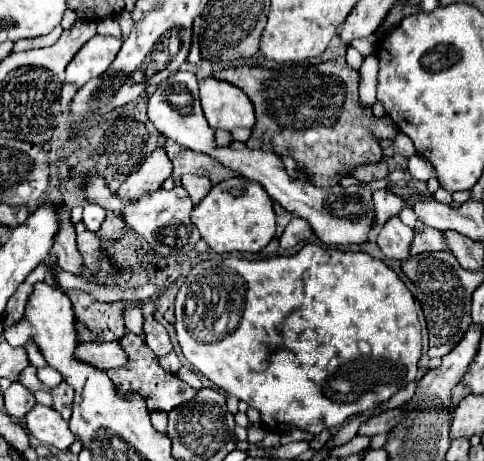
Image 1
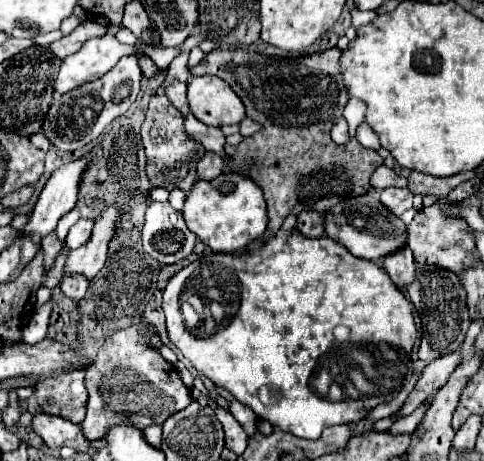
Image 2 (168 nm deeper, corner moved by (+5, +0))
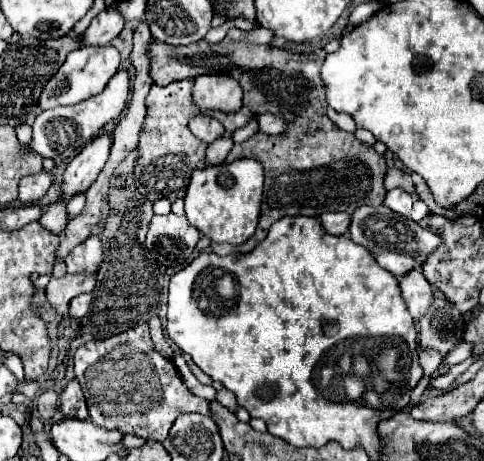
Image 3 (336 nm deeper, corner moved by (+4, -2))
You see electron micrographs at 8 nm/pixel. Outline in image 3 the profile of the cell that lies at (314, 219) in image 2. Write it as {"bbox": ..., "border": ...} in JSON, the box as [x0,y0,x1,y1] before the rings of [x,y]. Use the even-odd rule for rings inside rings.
{"bbox":[321,212,351,234],"border":[[[327,212],[321,216],[321,224],[329,234],[345,234],[351,224],[349,212]]]}

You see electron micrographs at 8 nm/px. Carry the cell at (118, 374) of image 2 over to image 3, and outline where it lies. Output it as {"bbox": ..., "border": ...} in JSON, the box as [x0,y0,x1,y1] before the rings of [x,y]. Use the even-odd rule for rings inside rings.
{"bbox":[75,324,209,442],"border":[[[139,324],[107,340],[85,342],[75,352],[75,378],[85,392],[89,420],[97,426],[119,428],[123,434],[135,434],[163,442],[173,422],[183,414],[209,414],[209,402],[193,396],[183,384],[175,364],[153,350],[149,324]]]}

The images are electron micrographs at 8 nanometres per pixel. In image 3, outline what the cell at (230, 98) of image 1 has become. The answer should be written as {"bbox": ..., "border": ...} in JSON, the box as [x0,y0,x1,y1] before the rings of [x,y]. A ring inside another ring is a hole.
{"bbox":[193,74,243,112],"border":[[[203,74],[195,78],[193,100],[201,110],[213,108],[223,112],[233,112],[241,108],[243,90],[235,78],[225,74]]]}

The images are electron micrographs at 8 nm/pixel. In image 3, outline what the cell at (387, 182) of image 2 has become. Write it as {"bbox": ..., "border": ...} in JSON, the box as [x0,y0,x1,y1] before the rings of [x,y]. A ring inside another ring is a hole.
{"bbox":[385,168,415,194],"border":[[[389,168],[387,174],[385,174],[385,188],[387,190],[393,190],[393,188],[403,188],[407,190],[409,194],[415,192],[415,186],[413,186],[413,180],[407,172],[399,170],[399,168]]]}

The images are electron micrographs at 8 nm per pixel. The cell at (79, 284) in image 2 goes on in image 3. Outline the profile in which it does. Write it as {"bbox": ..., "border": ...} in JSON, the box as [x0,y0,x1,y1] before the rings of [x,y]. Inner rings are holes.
{"bbox":[69,294,91,318],"border":[[[81,294],[71,300],[69,312],[73,318],[83,318],[89,312],[89,306],[91,306],[91,294]]]}

